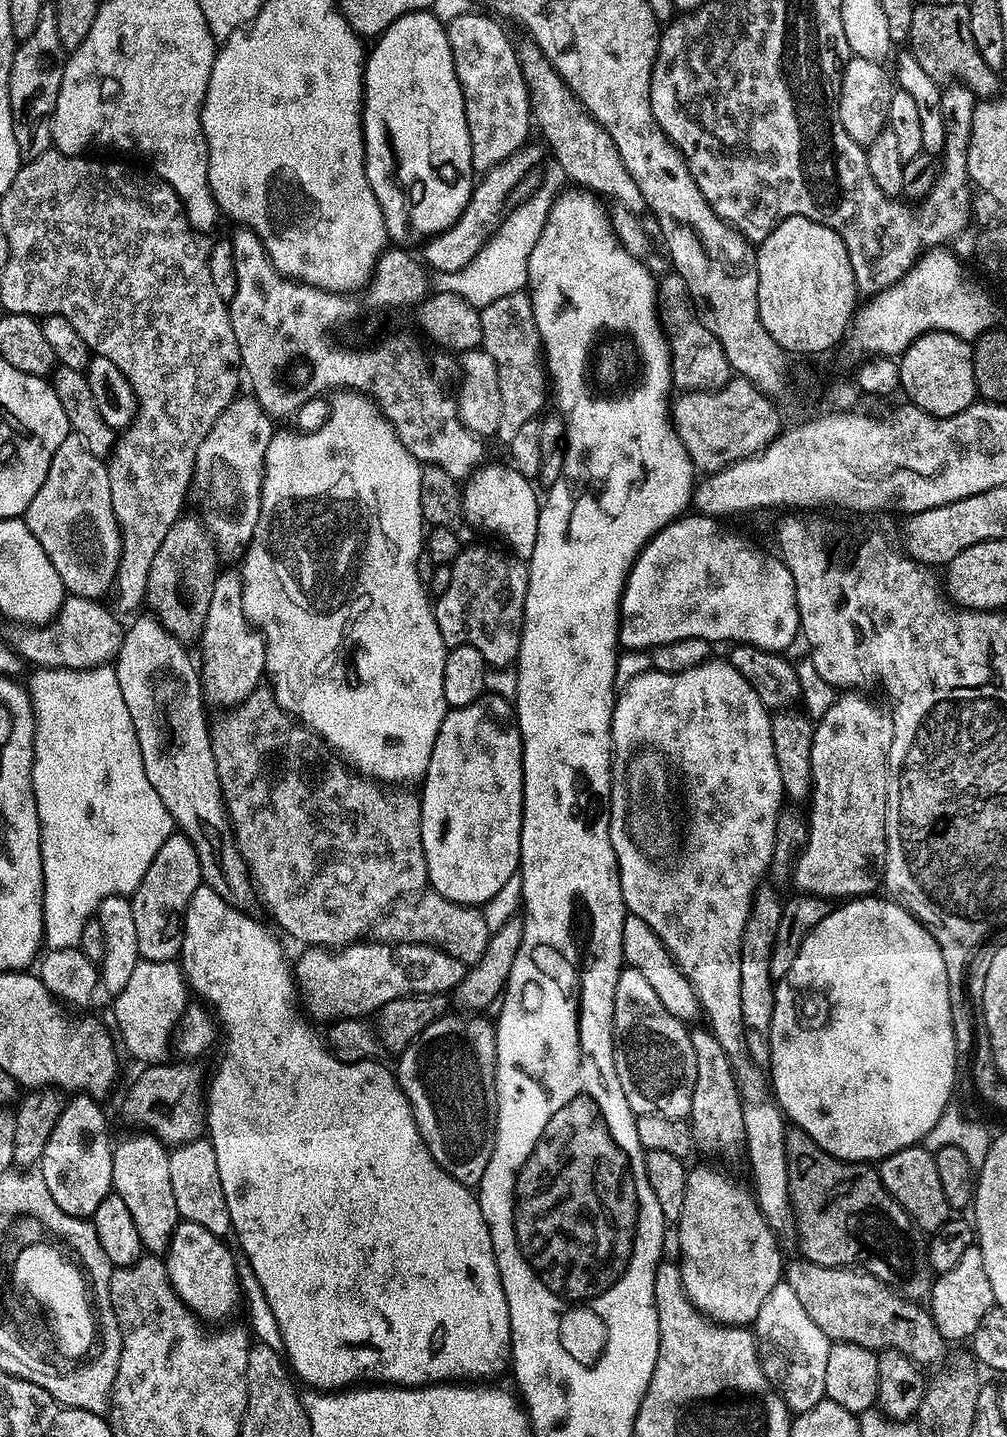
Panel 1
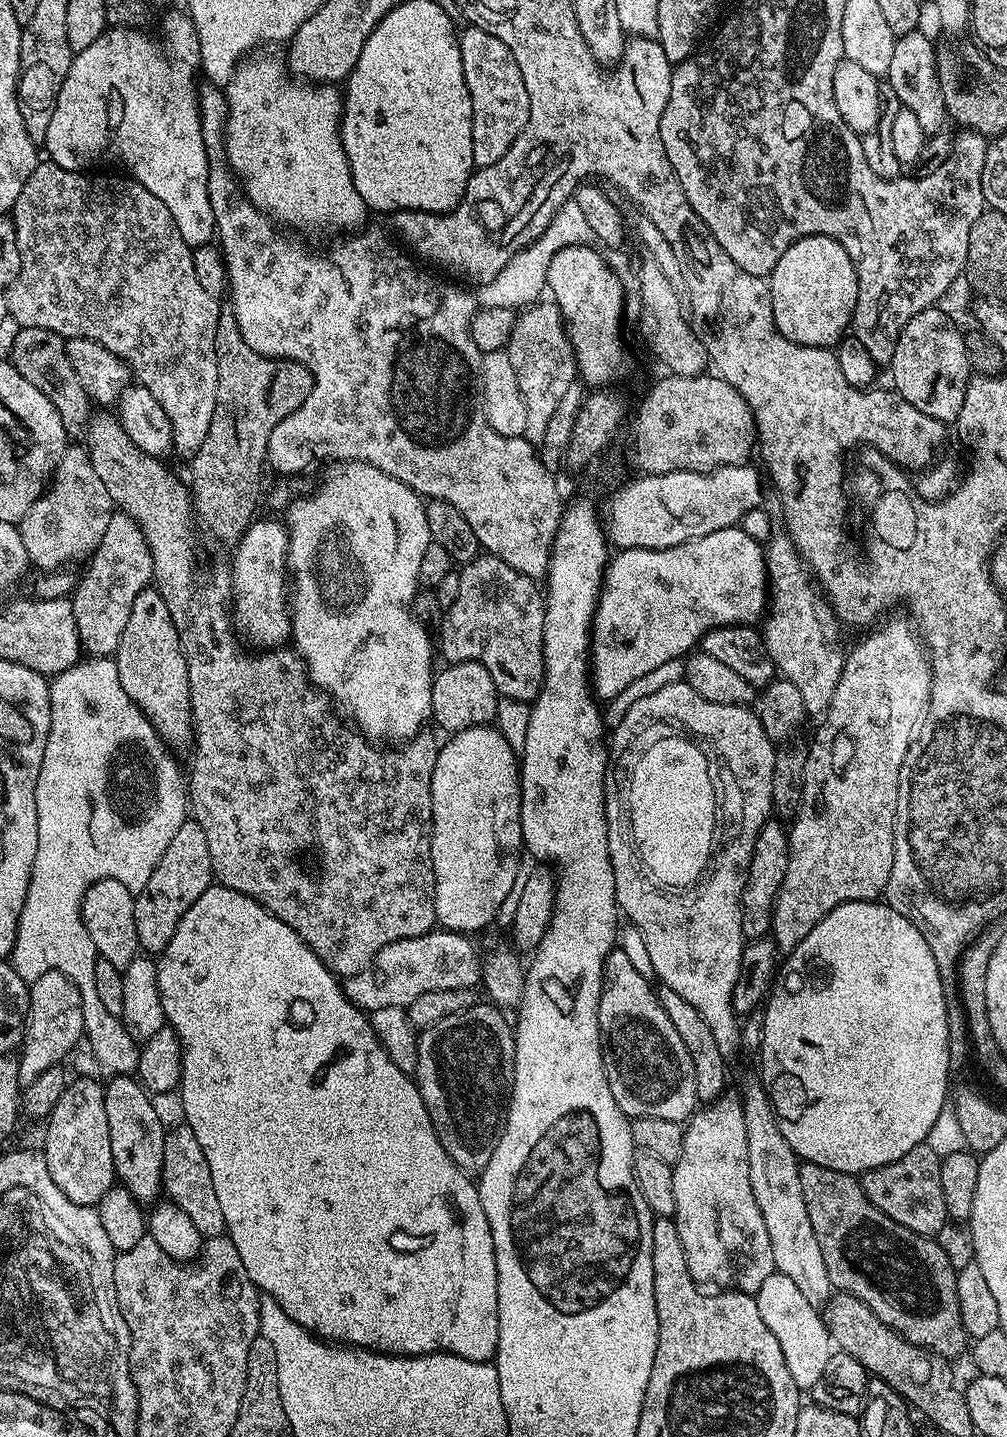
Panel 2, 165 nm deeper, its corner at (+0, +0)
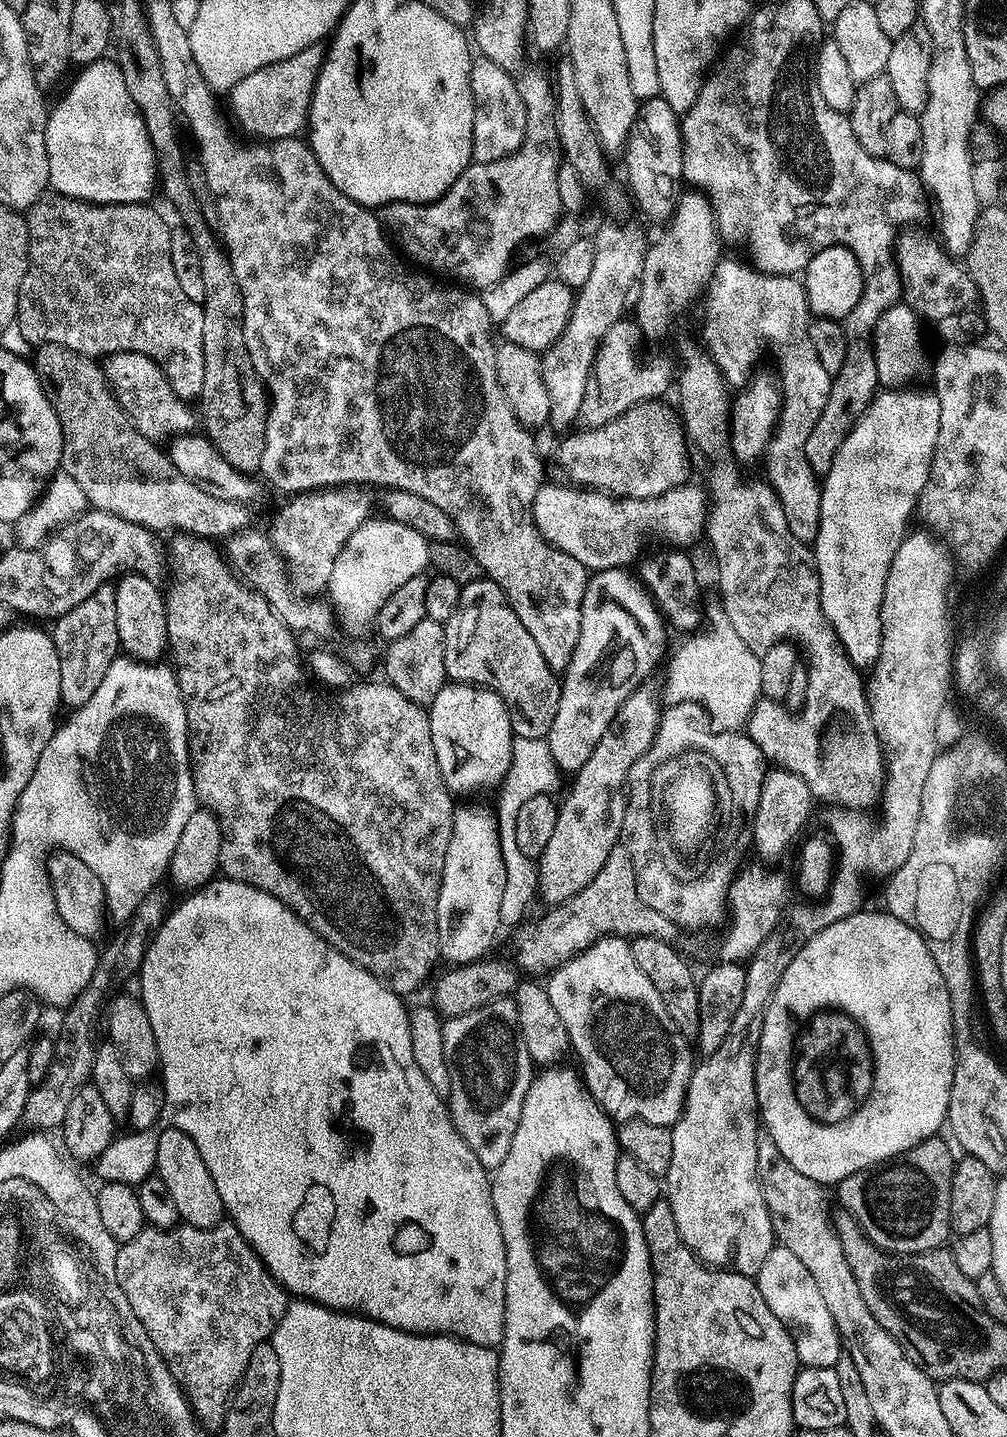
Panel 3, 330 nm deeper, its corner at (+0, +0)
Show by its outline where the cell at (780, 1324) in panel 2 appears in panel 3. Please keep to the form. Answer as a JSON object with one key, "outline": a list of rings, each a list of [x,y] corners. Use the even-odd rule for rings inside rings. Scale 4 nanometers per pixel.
{"outline":[[[773,1246],[754,1279],[762,1298],[766,1298],[766,1306],[770,1306],[770,1314],[790,1334],[797,1361],[806,1368],[835,1368],[842,1355],[842,1337],[834,1326],[834,1318],[830,1318],[830,1310],[826,1310],[826,1302],[822,1302],[818,1282],[814,1282],[801,1260],[783,1246]]]}

